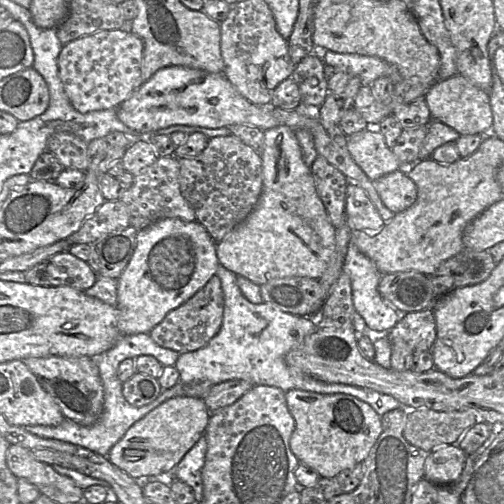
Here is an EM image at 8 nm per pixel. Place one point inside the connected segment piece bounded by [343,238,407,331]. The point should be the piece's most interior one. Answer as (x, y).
(379, 315)

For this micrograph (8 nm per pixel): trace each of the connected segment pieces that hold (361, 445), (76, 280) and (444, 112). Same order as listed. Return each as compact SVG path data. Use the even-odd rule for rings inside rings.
M292 389L285 392L285 399L295 420L295 429L289 440L290 449L300 463L317 471L320 477L334 478L340 472L362 463L382 433L381 416L368 403L352 395Z
M64 251L25 271L25 279L26 283L36 286L69 286L85 291L95 284L98 275L87 261Z
M460 74L448 79L438 79L430 87L424 98L432 120L443 122L460 135L486 135L492 129L493 114L489 94Z

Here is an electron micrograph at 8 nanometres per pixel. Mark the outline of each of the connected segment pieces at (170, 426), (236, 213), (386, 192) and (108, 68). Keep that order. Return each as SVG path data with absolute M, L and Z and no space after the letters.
M177 396L166 400L135 422L113 445L107 458L134 479L166 482L165 477L204 434L210 418L204 400L199 397Z
M234 135L210 138L206 148L196 157L177 158L180 165L180 191L202 224L217 243L247 218L262 192L263 169L261 156Z
M398 169L373 181L383 204L394 214L409 208L417 199L417 187L409 176Z
M126 28L98 31L63 46L58 56L59 76L72 106L81 113L117 108L144 82L141 74L144 43Z

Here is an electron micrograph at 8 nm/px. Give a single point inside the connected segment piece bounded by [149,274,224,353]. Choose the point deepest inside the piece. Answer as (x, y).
(189, 327)

